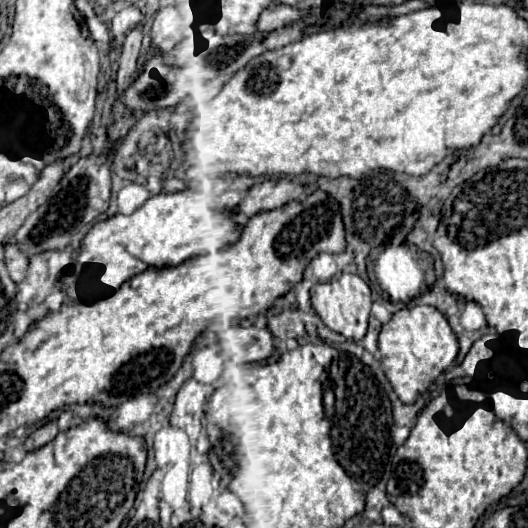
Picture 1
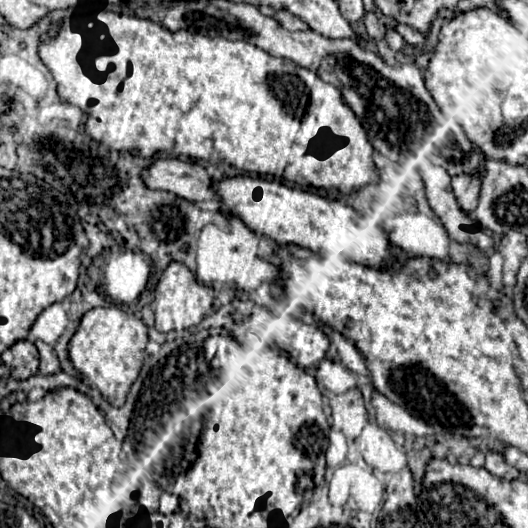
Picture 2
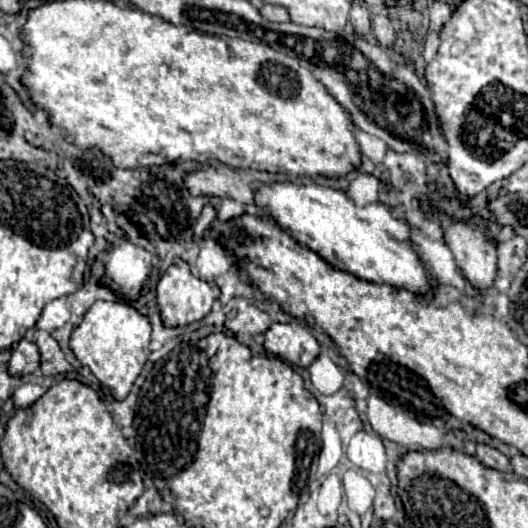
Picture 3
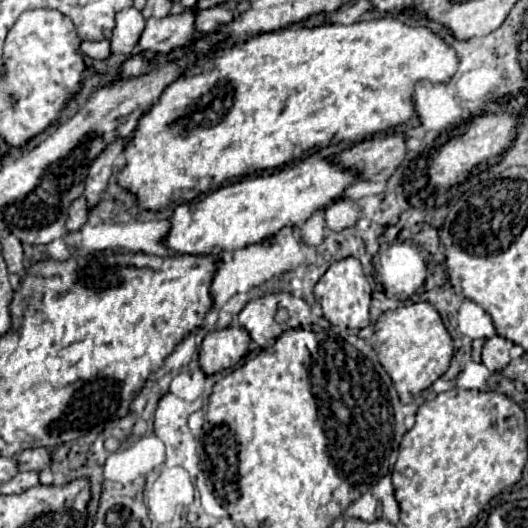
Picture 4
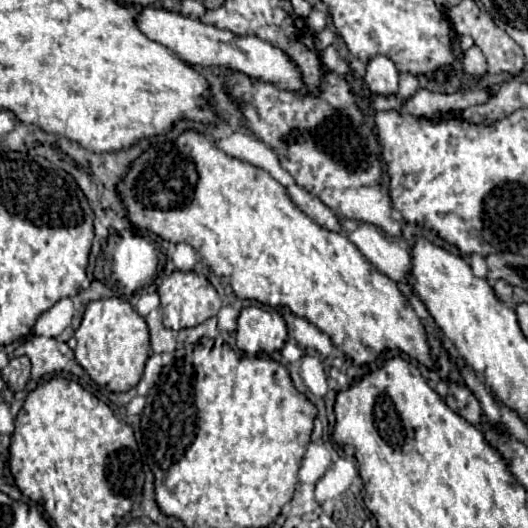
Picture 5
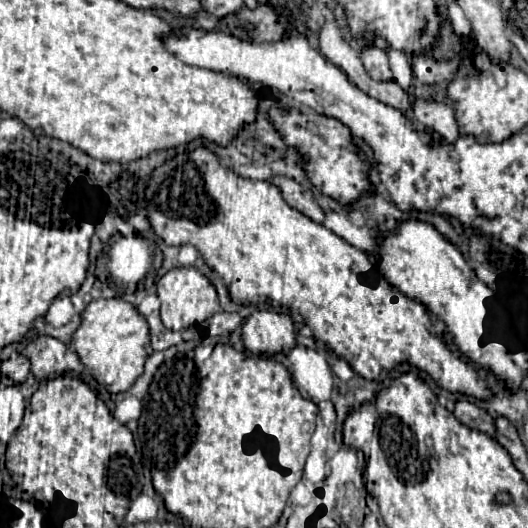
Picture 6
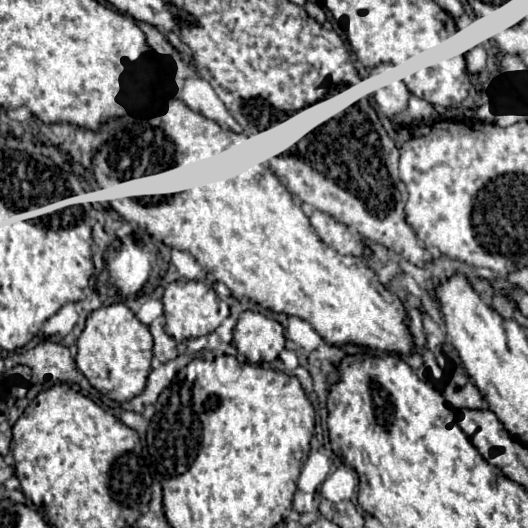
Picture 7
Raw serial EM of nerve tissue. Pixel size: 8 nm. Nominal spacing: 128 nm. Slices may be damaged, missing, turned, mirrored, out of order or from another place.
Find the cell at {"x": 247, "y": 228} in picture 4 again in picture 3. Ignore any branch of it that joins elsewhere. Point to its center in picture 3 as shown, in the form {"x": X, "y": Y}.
{"x": 364, "y": 240}

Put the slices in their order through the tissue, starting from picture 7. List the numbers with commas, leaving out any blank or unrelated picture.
7, 5, 6, 1, 3, 2, 4

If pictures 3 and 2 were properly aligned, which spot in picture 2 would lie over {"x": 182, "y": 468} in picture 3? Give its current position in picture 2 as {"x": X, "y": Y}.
{"x": 186, "y": 463}

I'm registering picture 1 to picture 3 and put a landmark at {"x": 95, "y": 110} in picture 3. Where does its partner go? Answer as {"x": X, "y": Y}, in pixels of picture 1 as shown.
{"x": 433, "y": 116}

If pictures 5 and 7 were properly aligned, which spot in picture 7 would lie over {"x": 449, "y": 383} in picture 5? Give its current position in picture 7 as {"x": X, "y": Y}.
{"x": 453, "y": 392}

